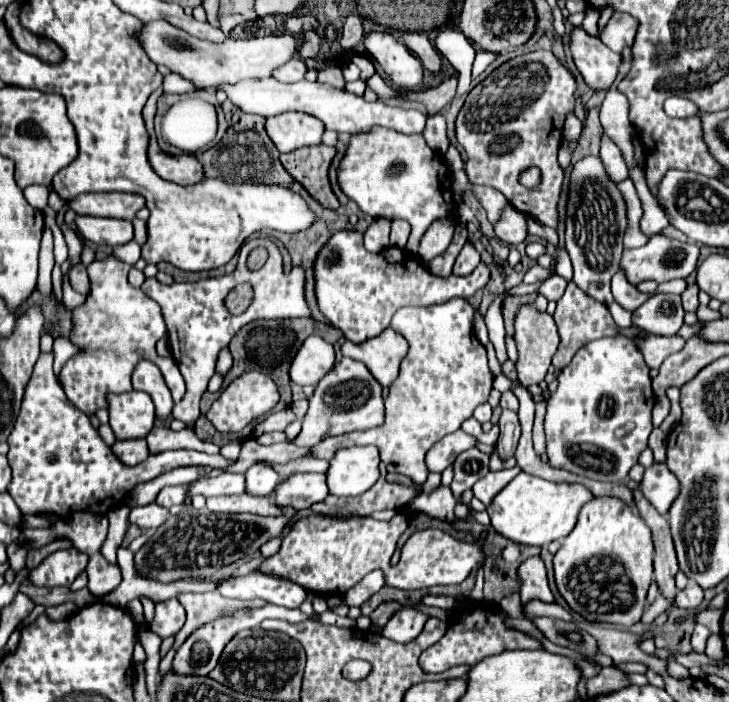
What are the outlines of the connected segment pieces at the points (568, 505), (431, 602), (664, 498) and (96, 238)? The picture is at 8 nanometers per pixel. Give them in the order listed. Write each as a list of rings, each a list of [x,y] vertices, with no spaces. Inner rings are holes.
[[[521,473],[493,497],[493,501],[487,505],[487,513],[491,517],[491,527],[499,535],[523,545],[543,547],[555,539],[565,539],[573,531],[581,507],[591,499],[591,491],[583,485],[551,483]]]
[[[426,595],[421,599],[421,603],[426,606],[439,607],[445,610],[451,610],[455,602],[453,597],[445,595]]]
[[[653,463],[643,473],[641,489],[643,489],[643,495],[649,499],[649,503],[661,515],[667,515],[669,509],[671,509],[671,505],[673,505],[673,501],[679,495],[679,481],[667,469],[665,463]]]
[[[77,215],[75,223],[83,239],[97,247],[117,247],[133,239],[133,225],[129,221]]]

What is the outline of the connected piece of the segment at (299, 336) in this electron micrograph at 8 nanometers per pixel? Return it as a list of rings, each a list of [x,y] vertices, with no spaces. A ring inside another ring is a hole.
[[[307,317],[307,319],[287,319],[285,323],[283,321],[265,321],[265,331],[259,331],[259,325],[257,323],[251,323],[247,325],[245,329],[241,329],[245,333],[245,351],[247,355],[251,357],[251,365],[261,369],[263,373],[267,373],[279,387],[281,391],[281,401],[279,401],[279,409],[285,409],[289,407],[291,403],[291,389],[289,389],[289,377],[287,377],[287,365],[291,363],[291,357],[297,353],[299,345],[303,343],[305,337],[317,333],[321,335],[325,341],[329,343],[335,343],[341,339],[341,331],[327,325],[327,323],[321,323],[321,321],[315,321],[313,317]]]

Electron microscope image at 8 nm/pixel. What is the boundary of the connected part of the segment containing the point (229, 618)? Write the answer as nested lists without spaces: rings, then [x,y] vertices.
[[[265,605],[261,609],[253,609],[253,611],[245,611],[239,615],[223,615],[215,621],[209,621],[201,627],[197,627],[179,647],[173,659],[173,669],[175,673],[181,675],[209,675],[209,671],[217,665],[217,659],[223,651],[223,647],[241,631],[241,629],[253,629],[257,627],[263,619],[285,619],[285,621],[305,621],[307,617],[299,611],[299,609],[283,609],[277,605]]]

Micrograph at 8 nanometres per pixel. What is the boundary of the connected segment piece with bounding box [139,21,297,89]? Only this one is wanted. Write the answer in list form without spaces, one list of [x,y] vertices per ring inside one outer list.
[[[149,21],[141,31],[139,39],[151,61],[157,65],[169,67],[173,73],[179,73],[185,79],[191,79],[197,87],[207,89],[219,83],[237,83],[241,79],[261,79],[269,77],[271,71],[297,55],[297,41],[289,33],[279,35],[263,35],[251,39],[227,39],[225,43],[209,43],[187,35],[167,21]]]

